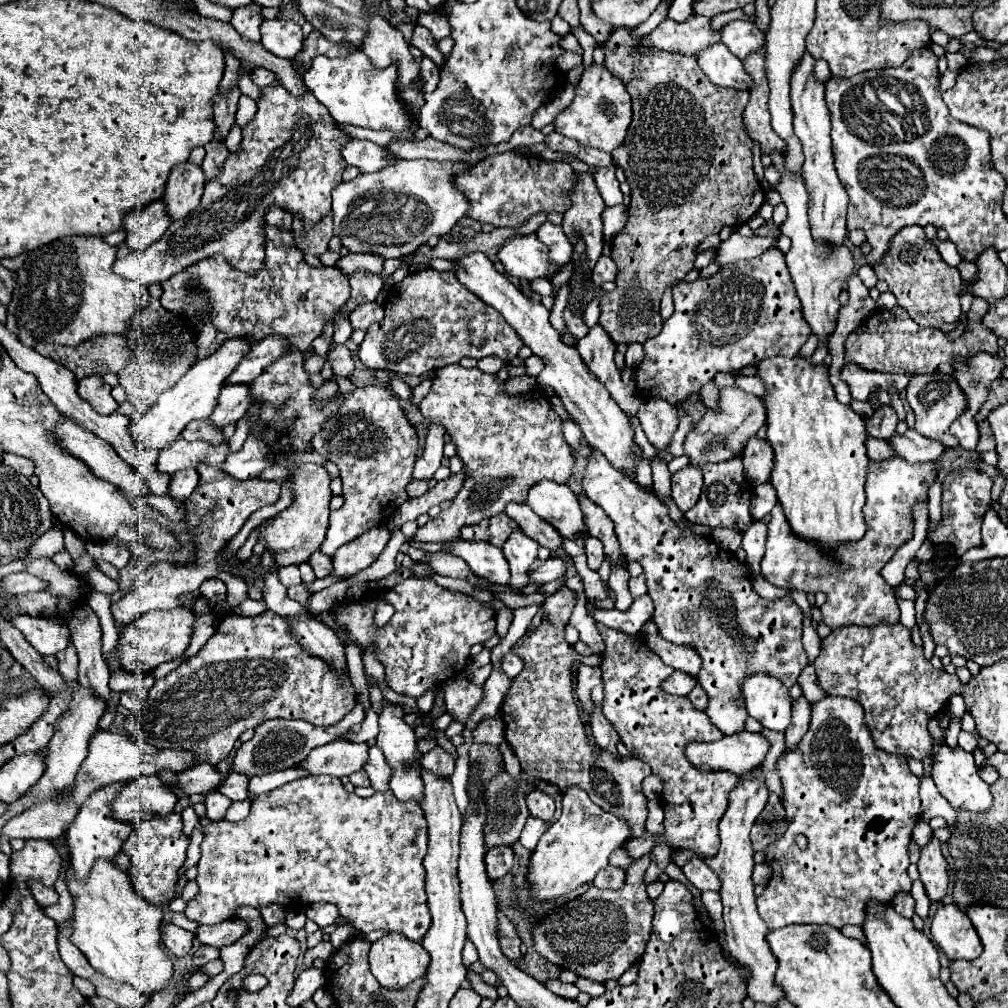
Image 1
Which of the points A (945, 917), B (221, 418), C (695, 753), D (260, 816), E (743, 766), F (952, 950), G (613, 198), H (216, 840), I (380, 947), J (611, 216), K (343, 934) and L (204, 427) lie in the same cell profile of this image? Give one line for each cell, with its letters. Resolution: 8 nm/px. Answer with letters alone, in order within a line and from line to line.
A F
B
C E
D H
G
I
J
K
L

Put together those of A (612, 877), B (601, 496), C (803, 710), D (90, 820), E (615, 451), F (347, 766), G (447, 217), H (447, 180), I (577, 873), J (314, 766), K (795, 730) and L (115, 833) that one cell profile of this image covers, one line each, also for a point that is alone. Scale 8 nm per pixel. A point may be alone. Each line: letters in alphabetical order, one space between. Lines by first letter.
A
B
C K
D L
E
F J
G H
I

